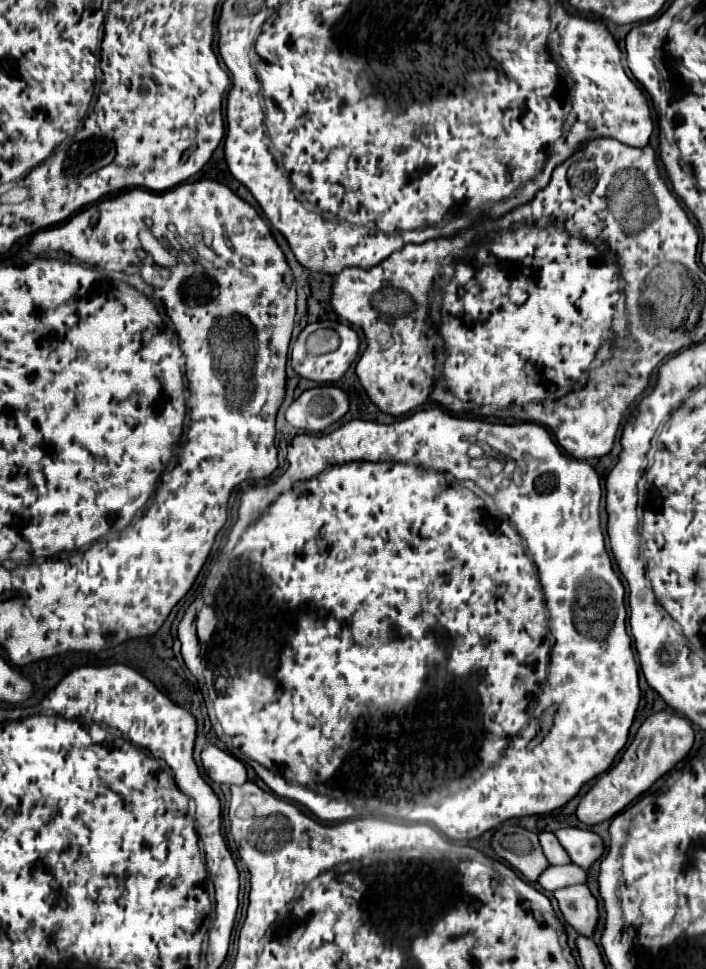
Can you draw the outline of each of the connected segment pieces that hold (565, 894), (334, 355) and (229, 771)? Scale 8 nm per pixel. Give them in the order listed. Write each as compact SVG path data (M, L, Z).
M587 884L559 888L553 894L559 902L559 910L563 912L565 922L569 922L579 934L591 936L597 926L599 910L597 900L591 896Z
M337 324L335 330L339 334L339 348L323 356L303 350L303 334L295 342L297 354L291 356L291 366L301 378L315 382L337 382L347 372L349 364L359 352L359 336L347 324Z
M213 744L203 748L201 762L205 774L217 784L243 784L247 780L247 770L243 762Z

